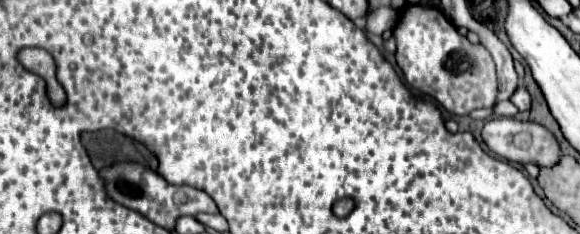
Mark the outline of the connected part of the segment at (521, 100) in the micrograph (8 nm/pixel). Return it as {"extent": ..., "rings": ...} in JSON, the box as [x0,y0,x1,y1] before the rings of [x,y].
{"extent":[510,87,530,111],"rings":[[[518,87],[510,99],[512,99],[512,103],[514,103],[520,111],[530,109],[530,93],[528,93],[524,87]]]}

